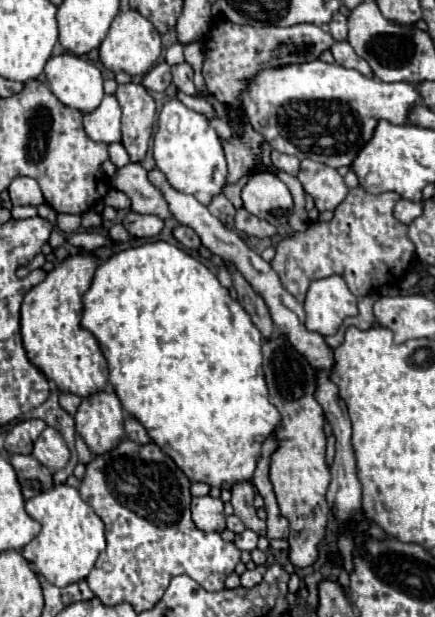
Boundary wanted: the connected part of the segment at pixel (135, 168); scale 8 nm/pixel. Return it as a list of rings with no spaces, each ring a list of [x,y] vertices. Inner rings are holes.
[[[128,163],[112,175],[112,187],[124,191],[132,201],[132,211],[152,213],[162,219],[170,219],[172,213],[164,195],[150,183],[148,173],[140,163]]]

